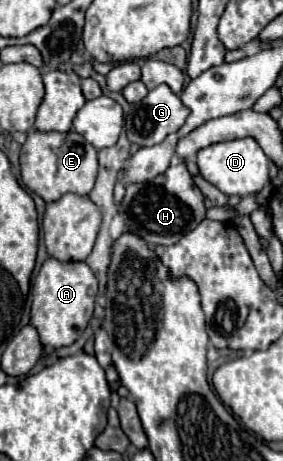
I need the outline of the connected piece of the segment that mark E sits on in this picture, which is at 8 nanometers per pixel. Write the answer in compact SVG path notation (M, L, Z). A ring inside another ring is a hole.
M34 131L28 135L26 143L22 145L20 171L22 171L22 183L30 191L40 195L46 203L58 201L66 193L88 195L94 187L98 173L96 149L88 141L84 141L84 137L78 135L76 131L68 131L68 133Z

